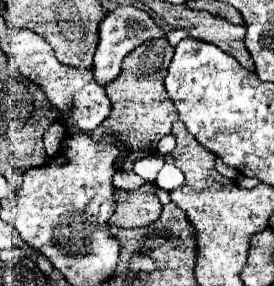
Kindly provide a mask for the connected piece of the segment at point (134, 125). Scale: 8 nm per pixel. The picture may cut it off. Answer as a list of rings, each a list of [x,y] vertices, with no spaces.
[[[166,37],[146,41],[144,45],[128,53],[128,57],[124,57],[118,79],[106,87],[106,93],[112,101],[112,113],[90,135],[96,141],[110,141],[118,145],[120,157],[116,161],[116,169],[120,171],[132,171],[132,163],[136,159],[156,155],[158,141],[170,133],[172,123],[176,121],[176,109],[164,89],[164,77],[172,55],[174,47],[168,43]]]

